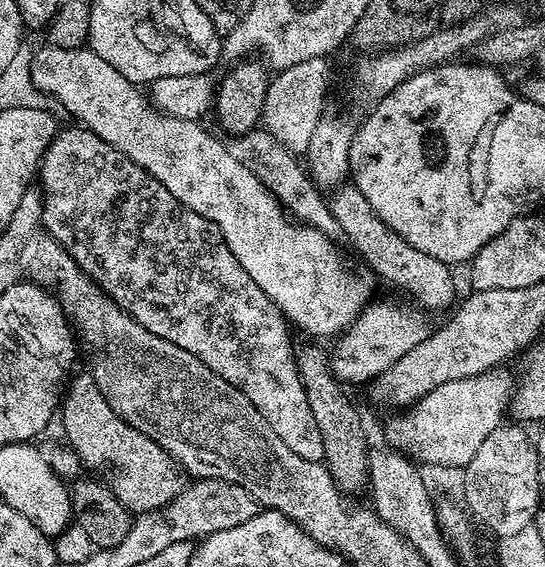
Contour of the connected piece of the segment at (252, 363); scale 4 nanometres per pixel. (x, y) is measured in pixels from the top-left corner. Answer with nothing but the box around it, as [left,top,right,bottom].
[36,125,321,445]

